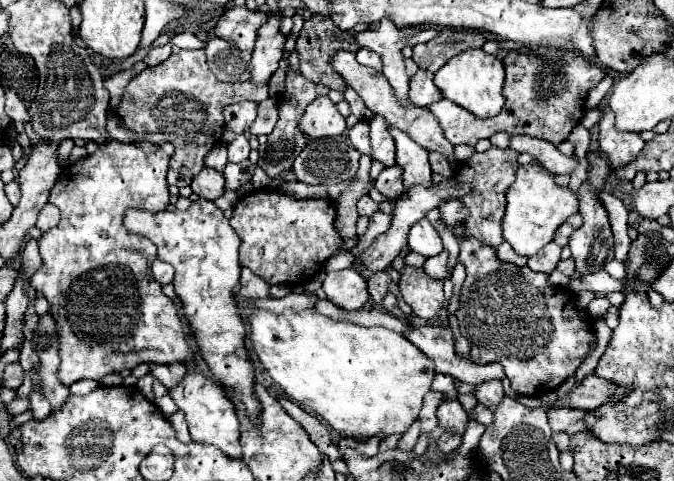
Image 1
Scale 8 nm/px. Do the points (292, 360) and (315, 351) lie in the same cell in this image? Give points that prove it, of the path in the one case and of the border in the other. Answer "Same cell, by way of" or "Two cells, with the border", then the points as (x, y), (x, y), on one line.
Same cell, by way of (304, 351)

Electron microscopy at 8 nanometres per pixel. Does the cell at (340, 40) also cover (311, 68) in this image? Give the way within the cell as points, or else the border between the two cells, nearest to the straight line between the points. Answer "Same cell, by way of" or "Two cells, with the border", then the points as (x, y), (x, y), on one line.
Same cell, by way of (321, 65)

